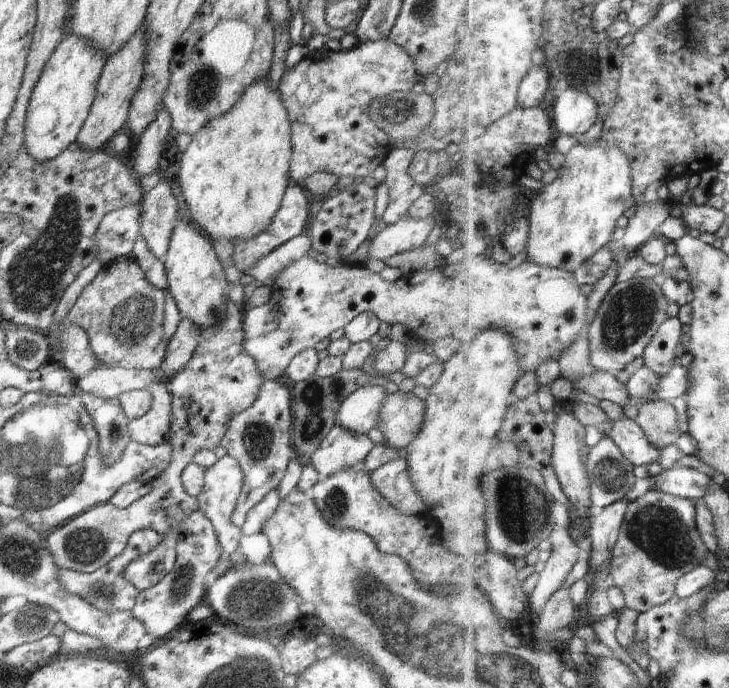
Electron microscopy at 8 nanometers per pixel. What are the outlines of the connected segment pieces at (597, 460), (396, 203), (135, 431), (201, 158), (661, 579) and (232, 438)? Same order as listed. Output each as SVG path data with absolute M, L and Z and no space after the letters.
M605 436L592 448L590 458L589 473L597 510L624 500L639 477L634 474L636 465L624 454L621 446L612 437Z
M392 148L384 158L385 183L388 186L389 198L382 219L387 225L406 216L410 205L425 191L425 188L410 178L407 171L414 153L412 149Z
M156 383L146 390L153 396L151 409L141 417L129 420L128 430L132 440L156 445L166 441L168 396L166 385Z
M266 76L264 79L259 79L250 85L245 90L245 93L238 99L238 102L232 107L232 110L229 110L226 114L223 114L217 119L211 120L210 123L202 127L192 137L192 141L186 151L183 152L183 156L180 160L181 167L177 177L182 189L182 194L184 195L184 202L186 202L186 206L188 206L188 213L190 213L192 223L202 230L211 240L217 241L226 239L233 242L233 244L248 239L254 239L260 233L264 232L267 226L270 226L274 215L281 209L283 196L285 195L288 185L292 182L291 176L289 175L291 152L292 143L289 116L279 92L269 87L269 76Z
M650 489L644 496L629 504L626 522L622 527L610 570L615 586L624 591L629 608L642 614L652 610L655 606L666 605L677 596L677 584L681 578L706 564L711 550L699 529L698 515L698 505L694 499L671 495L658 489Z
M266 379L256 402L248 410L230 419L228 430L221 440L221 446L226 448L228 455L236 458L244 475L244 485L231 516L231 521L239 529L242 528L248 511L277 488L283 474L286 474L288 463L296 458L291 442L292 404L291 390L287 390L276 380Z

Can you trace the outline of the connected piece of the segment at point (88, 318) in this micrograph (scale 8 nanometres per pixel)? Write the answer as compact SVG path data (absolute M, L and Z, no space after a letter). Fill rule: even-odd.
M132 258L104 266L80 293L63 322L75 324L88 335L100 366L124 369L157 369L169 340L163 333L166 294L154 288Z

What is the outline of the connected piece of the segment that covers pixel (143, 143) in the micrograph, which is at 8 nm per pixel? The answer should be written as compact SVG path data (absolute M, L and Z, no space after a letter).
M163 108L157 113L156 120L141 134L136 146L133 171L137 177L147 177L158 170L166 146L166 136L172 134L170 115Z

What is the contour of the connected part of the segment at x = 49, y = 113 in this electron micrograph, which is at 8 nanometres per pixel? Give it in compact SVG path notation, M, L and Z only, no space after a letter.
M74 33L65 36L52 53L50 60L44 66L44 70L34 87L27 108L25 129L23 130L25 139L23 146L25 151L39 163L54 160L62 154L67 146L76 143L78 133L88 116L90 107L95 99L97 82L106 62L106 56L93 43L88 42Z

